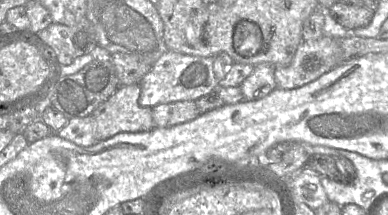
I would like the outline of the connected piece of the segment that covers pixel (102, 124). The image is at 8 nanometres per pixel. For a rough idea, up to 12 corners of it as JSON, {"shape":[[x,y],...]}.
{"shape":[[140,84],[120,86],[92,113],[97,141],[156,127]]}

